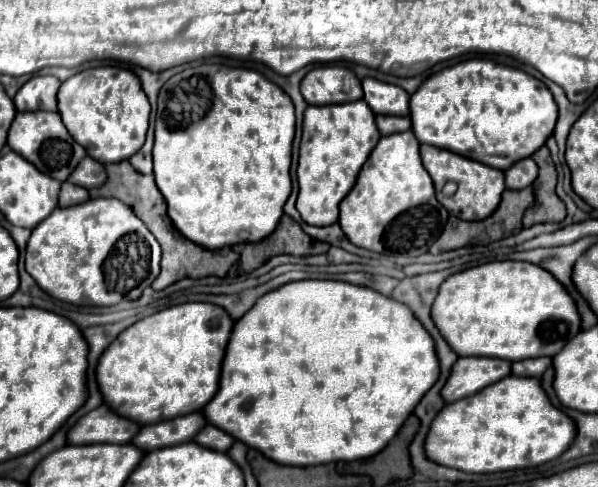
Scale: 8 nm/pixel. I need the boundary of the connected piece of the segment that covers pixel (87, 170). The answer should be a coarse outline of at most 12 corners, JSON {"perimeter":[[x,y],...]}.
{"perimeter":[[84,157],[68,181],[86,189],[106,183],[102,163]]}

